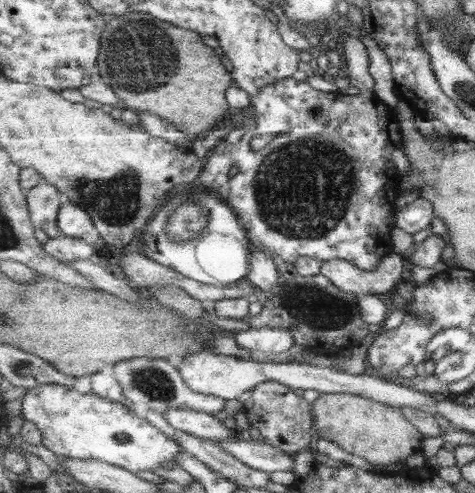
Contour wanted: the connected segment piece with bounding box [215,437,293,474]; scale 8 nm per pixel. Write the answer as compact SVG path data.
M238 437L229 442L215 442L215 445L233 453L239 460L256 470L269 474L293 471L291 456L266 441L243 440Z

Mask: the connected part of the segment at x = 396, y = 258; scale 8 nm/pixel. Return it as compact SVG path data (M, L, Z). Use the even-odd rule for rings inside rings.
M389 252L377 270L359 268L345 259L321 262L321 273L337 288L359 295L389 294L397 284L405 281L409 267L401 253Z

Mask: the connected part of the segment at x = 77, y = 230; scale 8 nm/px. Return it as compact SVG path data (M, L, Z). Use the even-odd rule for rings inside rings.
M71 200L61 205L58 223L63 234L70 237L85 238L87 234L95 234L95 223L91 215Z

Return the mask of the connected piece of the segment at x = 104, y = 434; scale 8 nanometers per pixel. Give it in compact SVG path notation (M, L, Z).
M47 383L27 389L22 398L20 415L24 420L37 424L43 433L44 445L55 454L75 460L101 460L133 473L150 472L162 467L167 469L166 465L169 462L177 463L177 456L184 451L175 437L155 427L145 416L136 416L131 407L93 392L79 392L67 385Z

